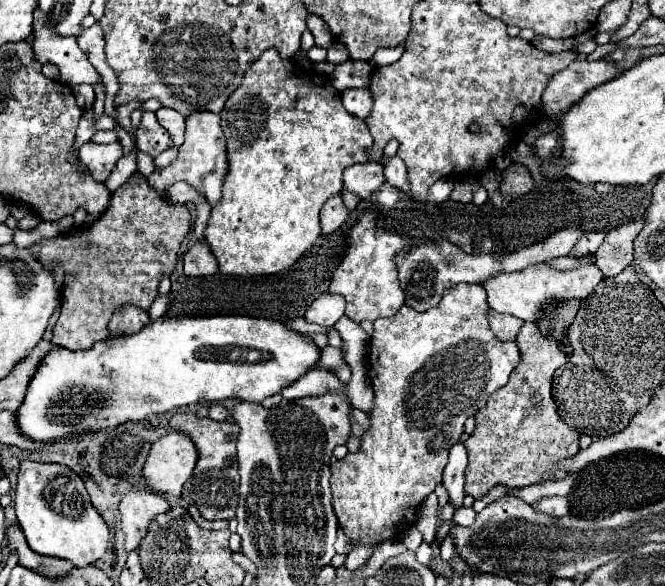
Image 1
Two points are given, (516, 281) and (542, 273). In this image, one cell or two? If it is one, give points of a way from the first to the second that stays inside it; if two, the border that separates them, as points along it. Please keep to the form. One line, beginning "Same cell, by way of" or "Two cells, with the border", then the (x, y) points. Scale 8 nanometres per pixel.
Same cell, by way of (529, 277)

